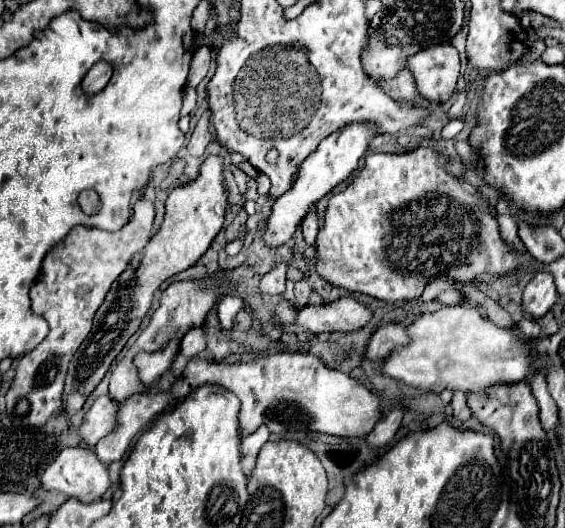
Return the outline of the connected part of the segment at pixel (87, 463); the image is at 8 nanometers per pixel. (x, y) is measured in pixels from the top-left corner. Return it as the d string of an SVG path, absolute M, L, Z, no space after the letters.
M73 447L73 449L63 449L55 461L45 469L41 483L47 491L63 491L67 497L77 497L81 501L97 501L103 497L103 493L109 489L109 471L107 465L101 463L95 455L93 449L89 447Z

